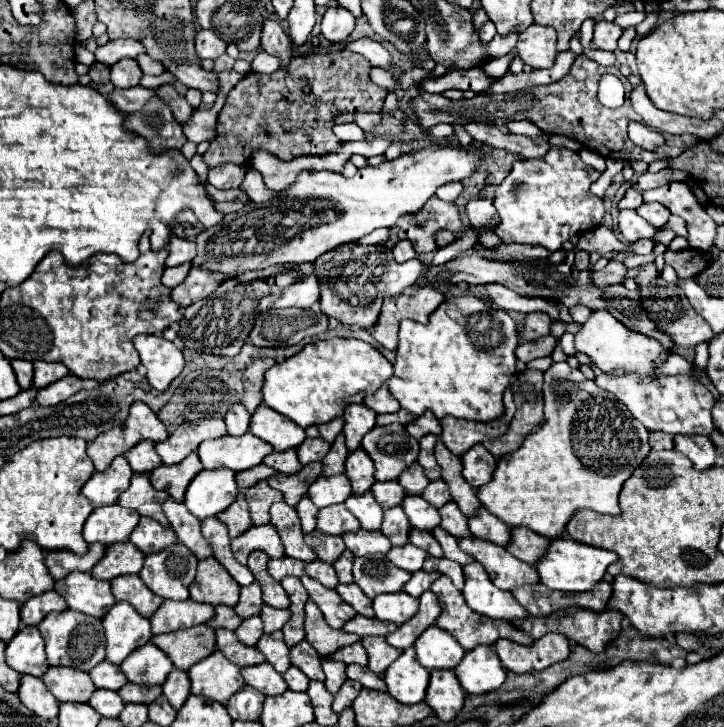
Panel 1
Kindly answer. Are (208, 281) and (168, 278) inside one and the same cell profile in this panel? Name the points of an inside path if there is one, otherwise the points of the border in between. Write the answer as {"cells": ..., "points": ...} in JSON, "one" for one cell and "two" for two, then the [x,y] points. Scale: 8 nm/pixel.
{"cells":"two","points":[[172,289],[176,288],[179,284],[181,284],[181,282],[184,282],[187,279],[187,276],[189,275],[189,272],[191,271],[192,267]]}

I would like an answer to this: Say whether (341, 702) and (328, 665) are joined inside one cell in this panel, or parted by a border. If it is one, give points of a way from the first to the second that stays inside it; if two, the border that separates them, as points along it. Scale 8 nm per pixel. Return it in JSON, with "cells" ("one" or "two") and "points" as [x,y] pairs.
{"cells":"two","points":[[334,695],[337,694],[337,692],[341,689],[341,686],[345,683],[345,680],[348,679]]}

